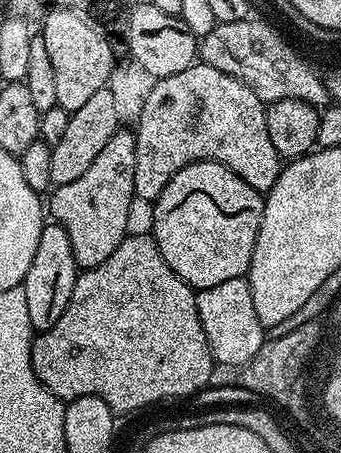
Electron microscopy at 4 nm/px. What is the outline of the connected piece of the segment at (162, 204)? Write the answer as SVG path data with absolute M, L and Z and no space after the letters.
M194 161L192 165L187 165L181 171L177 171L177 175L173 175L173 179L169 179L169 183L165 187L165 191L161 191L161 195L153 202L155 209L151 213L150 232L153 234L157 247L161 251L161 255L165 259L165 263L169 263L169 267L174 273L192 289L198 291L200 289L208 289L209 287L217 287L217 283L225 283L225 279L237 279L246 274L247 268L251 266L253 259L253 247L257 243L257 235L261 227L261 219L263 218L264 194L257 192L253 187L249 187L249 183L245 183L236 173L229 171L229 167L225 167L216 161Z

